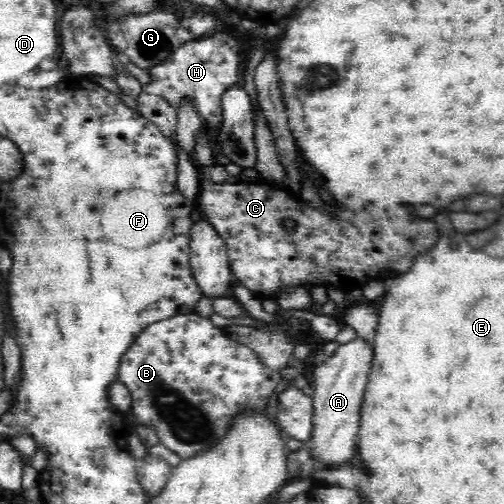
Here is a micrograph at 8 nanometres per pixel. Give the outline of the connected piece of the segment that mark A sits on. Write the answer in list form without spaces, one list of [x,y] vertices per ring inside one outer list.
[[[357,337],[339,345],[334,354],[314,371],[312,396],[312,428],[310,448],[322,464],[343,465],[354,456],[356,434],[361,422],[361,407],[373,368],[373,343]]]

